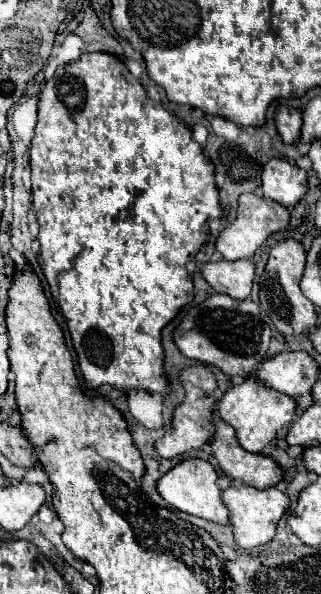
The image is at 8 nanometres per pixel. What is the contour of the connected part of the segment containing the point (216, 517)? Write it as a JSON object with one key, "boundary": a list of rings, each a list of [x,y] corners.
{"boundary":[[[187,459],[159,479],[157,491],[171,507],[177,507],[179,511],[185,511],[189,515],[195,515],[195,517],[201,517],[201,519],[207,519],[207,521],[213,521],[213,523],[229,525],[231,515],[221,501],[221,489],[217,487],[217,479],[219,479],[219,475],[209,461]]]}

